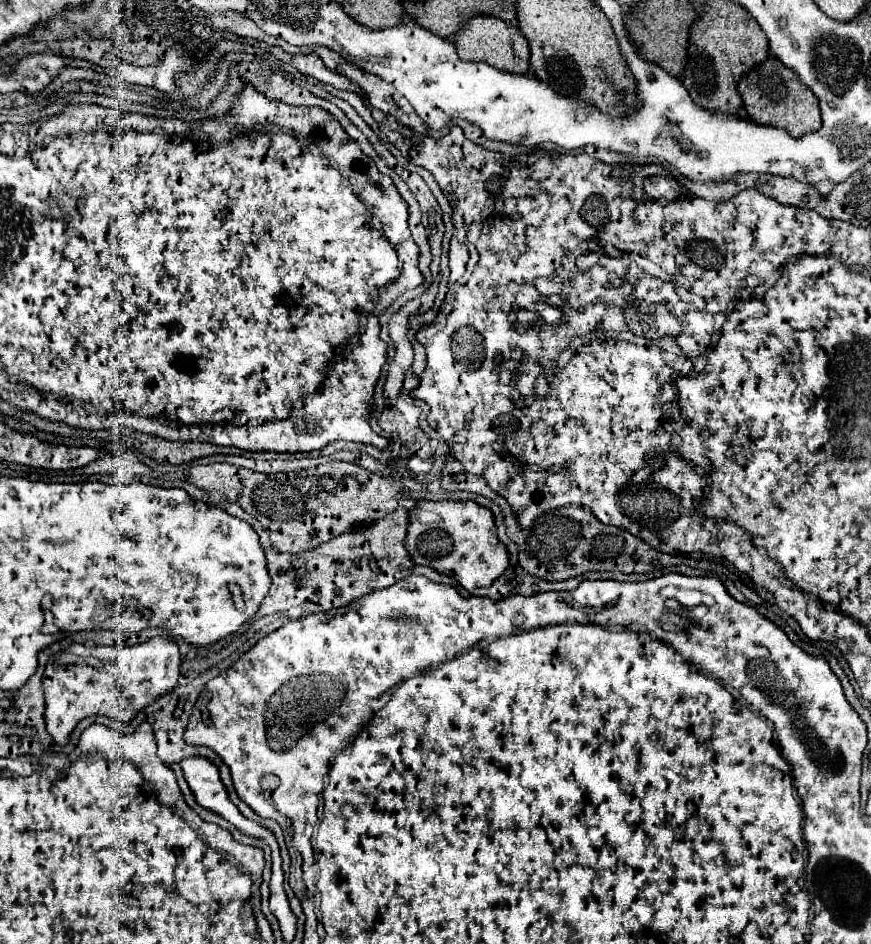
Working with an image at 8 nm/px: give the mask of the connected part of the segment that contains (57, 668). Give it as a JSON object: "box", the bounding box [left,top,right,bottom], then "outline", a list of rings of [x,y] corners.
{"box":[44,637,180,745],"outline":[[[152,637],[146,643],[122,649],[72,643],[66,651],[52,655],[44,671],[48,733],[57,744],[65,745],[74,727],[86,717],[106,715],[120,725],[130,723],[144,707],[178,687],[180,661],[178,645],[166,637]]]}

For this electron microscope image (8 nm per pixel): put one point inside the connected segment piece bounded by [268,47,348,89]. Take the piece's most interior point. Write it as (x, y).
(311, 64)

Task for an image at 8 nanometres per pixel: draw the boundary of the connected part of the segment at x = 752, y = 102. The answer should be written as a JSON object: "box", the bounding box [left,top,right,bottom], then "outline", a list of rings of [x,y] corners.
{"box":[738,57,822,137],"outline":[[[770,57],[766,63],[752,69],[740,83],[738,91],[744,99],[744,109],[760,125],[774,125],[788,131],[792,137],[802,137],[806,133],[818,131],[822,127],[820,107],[816,95],[798,81],[798,75],[784,67],[778,59]]]}

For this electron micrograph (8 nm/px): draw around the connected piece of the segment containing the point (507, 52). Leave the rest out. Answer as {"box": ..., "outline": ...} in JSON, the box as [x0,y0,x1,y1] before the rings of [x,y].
{"box":[456,17,530,75],"outline":[[[474,17],[464,23],[464,27],[456,33],[456,49],[460,59],[464,61],[482,61],[500,71],[508,71],[514,75],[526,75],[530,67],[530,49],[526,37],[518,27],[496,19],[496,17]]]}

